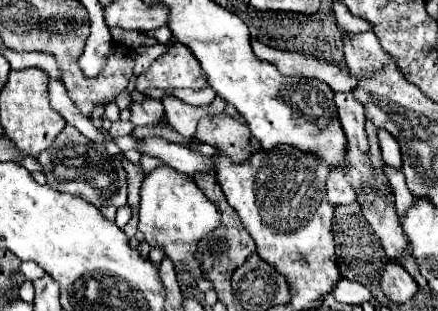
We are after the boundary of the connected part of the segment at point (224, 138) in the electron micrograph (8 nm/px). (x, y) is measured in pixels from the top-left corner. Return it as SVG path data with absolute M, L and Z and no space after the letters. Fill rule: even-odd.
M229 113L201 119L195 137L203 143L215 145L221 153L231 157L233 163L243 163L253 153L259 153L263 149L261 143L251 135L249 127L229 117Z

